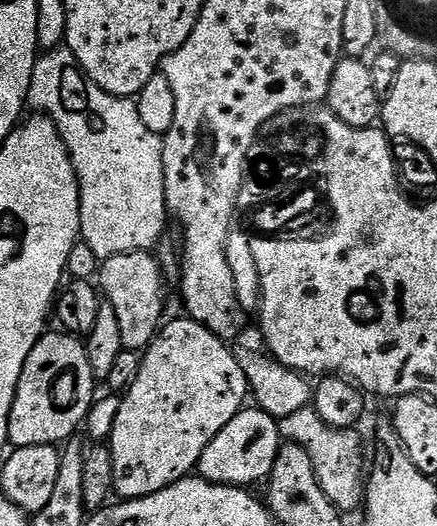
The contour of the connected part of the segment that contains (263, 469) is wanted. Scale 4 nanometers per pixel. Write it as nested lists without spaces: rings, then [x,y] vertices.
[[[256,406],[246,407],[205,448],[197,467],[198,475],[223,486],[253,486],[253,483],[270,477],[282,443],[278,419]]]

